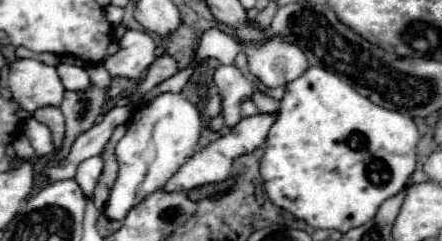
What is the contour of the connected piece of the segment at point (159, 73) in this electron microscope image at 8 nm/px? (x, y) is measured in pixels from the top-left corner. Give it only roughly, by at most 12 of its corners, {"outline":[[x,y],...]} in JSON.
{"outline":[[172,56],[156,58],[140,88],[130,95],[136,102],[180,68]]}

